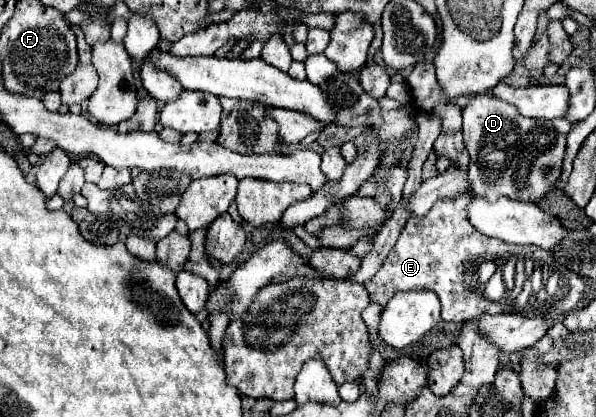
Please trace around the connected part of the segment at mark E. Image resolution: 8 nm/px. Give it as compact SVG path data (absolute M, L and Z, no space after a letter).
M463 193L457 199L443 199L433 205L433 209L425 217L409 217L397 245L385 259L383 267L377 271L377 275L365 283L365 289L369 291L369 297L373 303L385 307L387 301L401 291L411 289L429 289L437 293L441 305L443 305L443 319L451 323L469 321L481 313L503 313L503 305L487 301L481 293L471 291L469 283L465 283L463 275L469 279L473 273L471 268L475 263L483 259L501 259L509 255L517 257L537 257L539 249L533 249L531 245L509 245L501 239L487 237L479 233L467 217L467 205L471 203L473 193Z

